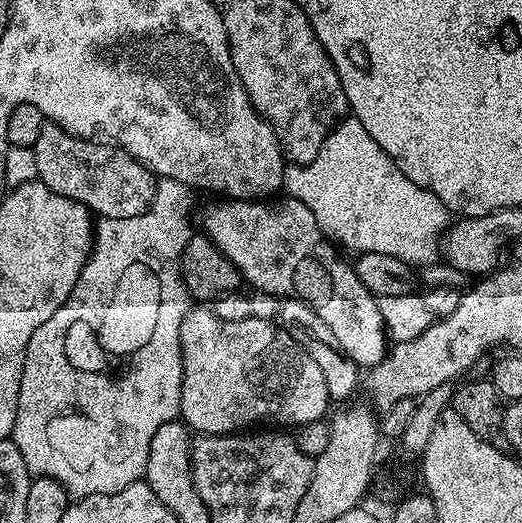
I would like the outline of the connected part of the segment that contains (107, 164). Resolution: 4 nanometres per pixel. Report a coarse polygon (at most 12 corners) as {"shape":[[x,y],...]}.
{"shape":[[44,124],[37,177],[98,218],[150,206],[131,154]]}

